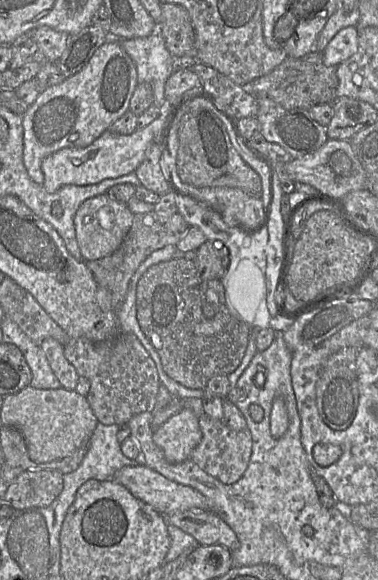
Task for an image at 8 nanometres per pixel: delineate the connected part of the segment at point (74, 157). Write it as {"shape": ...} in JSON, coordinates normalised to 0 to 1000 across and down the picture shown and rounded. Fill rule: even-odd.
{"shape":[[[429,184],[418,203],[376,224],[344,233],[315,233],[280,224],[243,248],[222,255],[167,255],[122,271],[108,283],[116,300],[114,322],[127,333],[143,333],[172,319],[228,321],[265,316],[278,309],[302,309],[352,298],[376,281],[386,257],[405,247],[426,253],[444,236],[460,212],[463,193],[450,184]]]}

